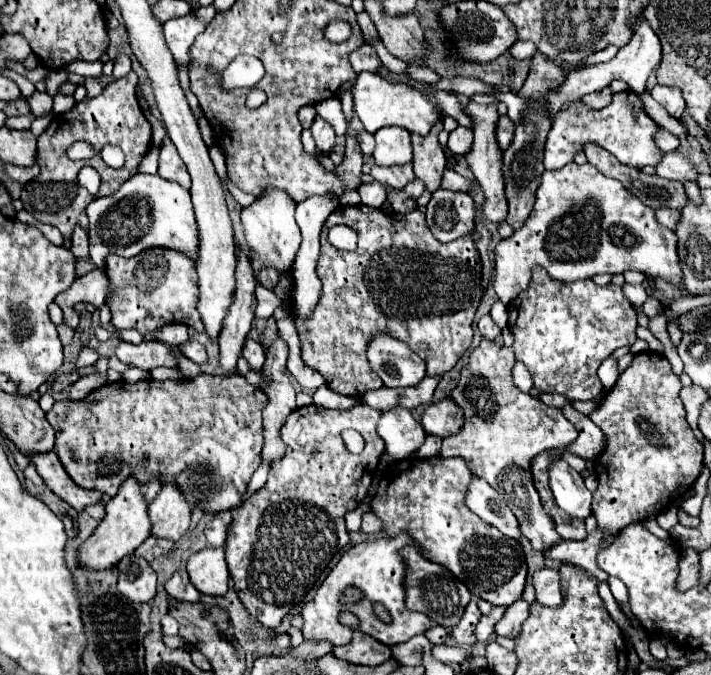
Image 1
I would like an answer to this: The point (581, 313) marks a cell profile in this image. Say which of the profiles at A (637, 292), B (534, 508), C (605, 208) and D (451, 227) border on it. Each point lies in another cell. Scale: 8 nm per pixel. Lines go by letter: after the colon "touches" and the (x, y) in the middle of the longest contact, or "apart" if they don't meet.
A: touches (626, 298)
B: touches (513, 353)
C: touches (549, 276)
D: apart

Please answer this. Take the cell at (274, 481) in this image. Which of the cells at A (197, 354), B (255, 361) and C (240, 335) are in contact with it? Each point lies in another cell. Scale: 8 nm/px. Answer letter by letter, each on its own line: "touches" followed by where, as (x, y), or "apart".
A: apart
B: apart
C: apart

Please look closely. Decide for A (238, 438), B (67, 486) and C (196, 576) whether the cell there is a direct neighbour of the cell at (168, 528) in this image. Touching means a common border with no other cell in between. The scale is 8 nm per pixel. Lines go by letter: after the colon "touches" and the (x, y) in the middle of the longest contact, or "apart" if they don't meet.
A: touches (180, 489)
B: apart
C: apart

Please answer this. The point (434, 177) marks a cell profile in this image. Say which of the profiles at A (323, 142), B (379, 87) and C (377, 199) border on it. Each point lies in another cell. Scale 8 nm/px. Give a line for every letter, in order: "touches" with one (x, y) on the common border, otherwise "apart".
A: apart
B: touches (419, 135)
C: apart

